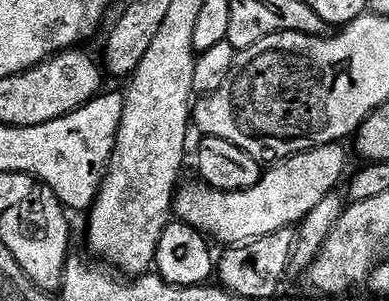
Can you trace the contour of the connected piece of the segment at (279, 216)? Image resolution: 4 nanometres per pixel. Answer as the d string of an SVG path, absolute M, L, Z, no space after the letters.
M336 143L308 149L305 153L297 153L285 161L272 164L258 183L241 191L221 191L211 185L203 184L199 179L194 179L195 181L189 182L188 185L187 182L180 184L175 195L174 216L184 221L186 225L192 225L198 233L210 235L216 242L231 241L227 243L255 241L273 231L298 226L299 222L305 219L305 215L309 215L309 211L313 211L313 207L317 207L321 199L325 199L325 195L336 192L335 184L342 179L343 172L347 169L347 153L343 148L342 144Z

